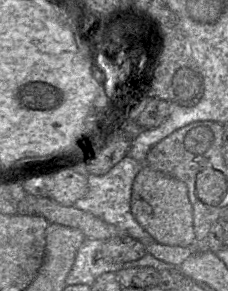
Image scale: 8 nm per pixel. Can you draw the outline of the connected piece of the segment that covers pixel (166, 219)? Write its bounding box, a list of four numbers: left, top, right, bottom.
[131,165,196,247]

